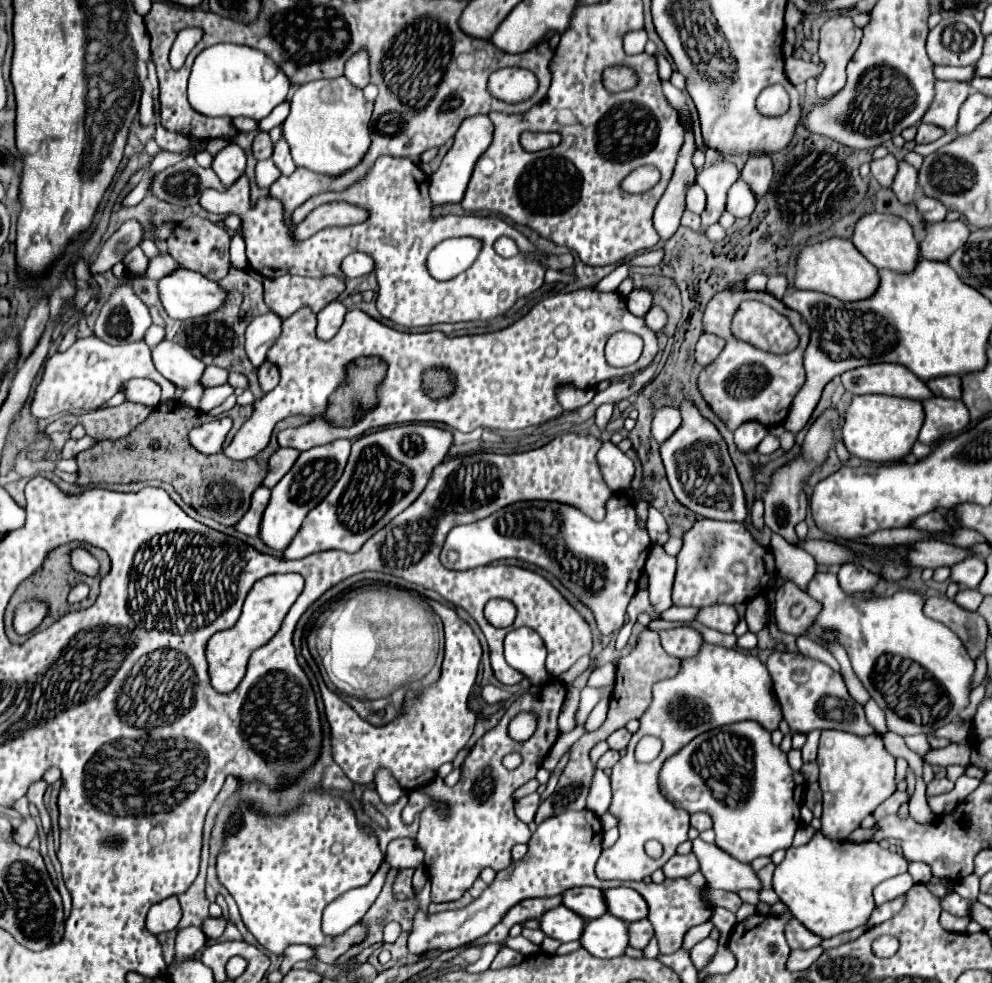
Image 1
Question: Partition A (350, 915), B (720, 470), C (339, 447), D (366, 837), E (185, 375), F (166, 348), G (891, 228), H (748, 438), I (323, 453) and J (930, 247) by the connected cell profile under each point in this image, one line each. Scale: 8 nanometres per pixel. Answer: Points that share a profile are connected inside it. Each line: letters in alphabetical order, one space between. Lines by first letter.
A
B
C I
D
E F
G
H
J

